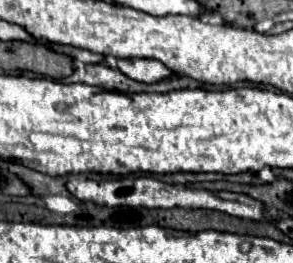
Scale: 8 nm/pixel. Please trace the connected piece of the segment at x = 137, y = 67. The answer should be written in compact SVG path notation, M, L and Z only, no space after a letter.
M117 59L117 69L141 83L157 83L171 75L171 71L155 59Z

